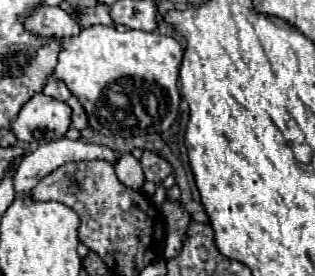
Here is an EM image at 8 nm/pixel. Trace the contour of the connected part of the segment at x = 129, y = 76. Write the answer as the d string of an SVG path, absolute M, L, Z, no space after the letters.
M91 25L83 27L75 37L53 37L61 45L57 65L53 69L53 79L63 81L69 91L81 101L89 127L101 135L119 135L119 137L137 137L145 133L161 133L169 129L179 113L179 63L183 59L183 49L179 41L155 31L133 31L117 29L115 25Z

